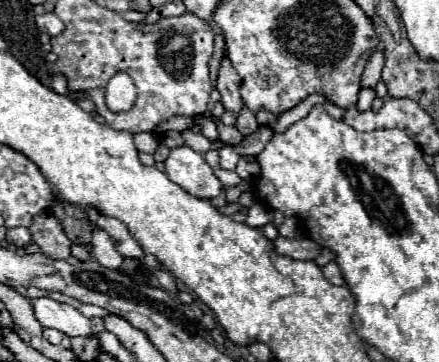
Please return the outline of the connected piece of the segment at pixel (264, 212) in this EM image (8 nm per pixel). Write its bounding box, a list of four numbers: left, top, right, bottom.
[246,202,272,228]

